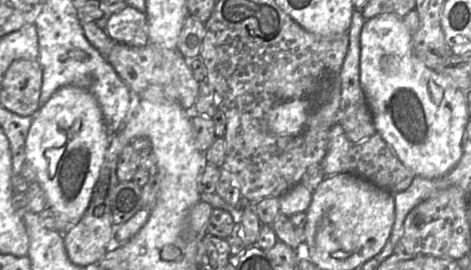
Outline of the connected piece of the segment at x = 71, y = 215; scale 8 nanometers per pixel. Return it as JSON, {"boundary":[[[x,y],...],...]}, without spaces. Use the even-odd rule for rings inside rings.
{"boundary":[[[75,86],[59,88],[33,116],[25,141],[25,161],[34,168],[48,206],[74,226],[88,208],[109,145],[97,100]]]}

